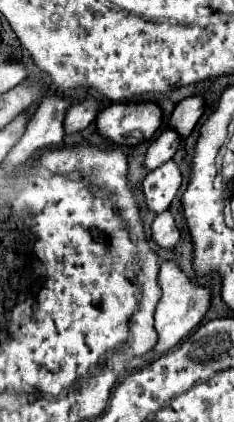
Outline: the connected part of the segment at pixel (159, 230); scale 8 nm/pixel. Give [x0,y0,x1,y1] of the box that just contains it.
[152,211,180,249]

